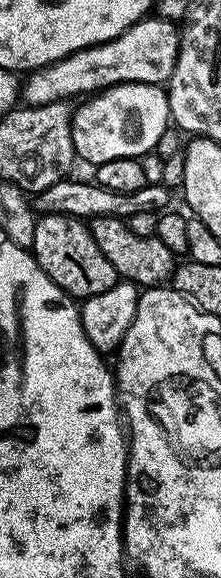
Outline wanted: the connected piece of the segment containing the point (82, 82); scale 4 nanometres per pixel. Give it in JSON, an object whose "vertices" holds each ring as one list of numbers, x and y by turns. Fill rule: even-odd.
{"vertices":[[146,17,133,23,119,37,106,43,96,43,82,51,71,53,67,58,58,61,57,75,49,77,37,89,37,95,44,103,59,103,72,100,72,95,89,97,106,87,120,83,156,83,168,84,173,76,177,54,181,48,181,32,178,24,172,19]]}

